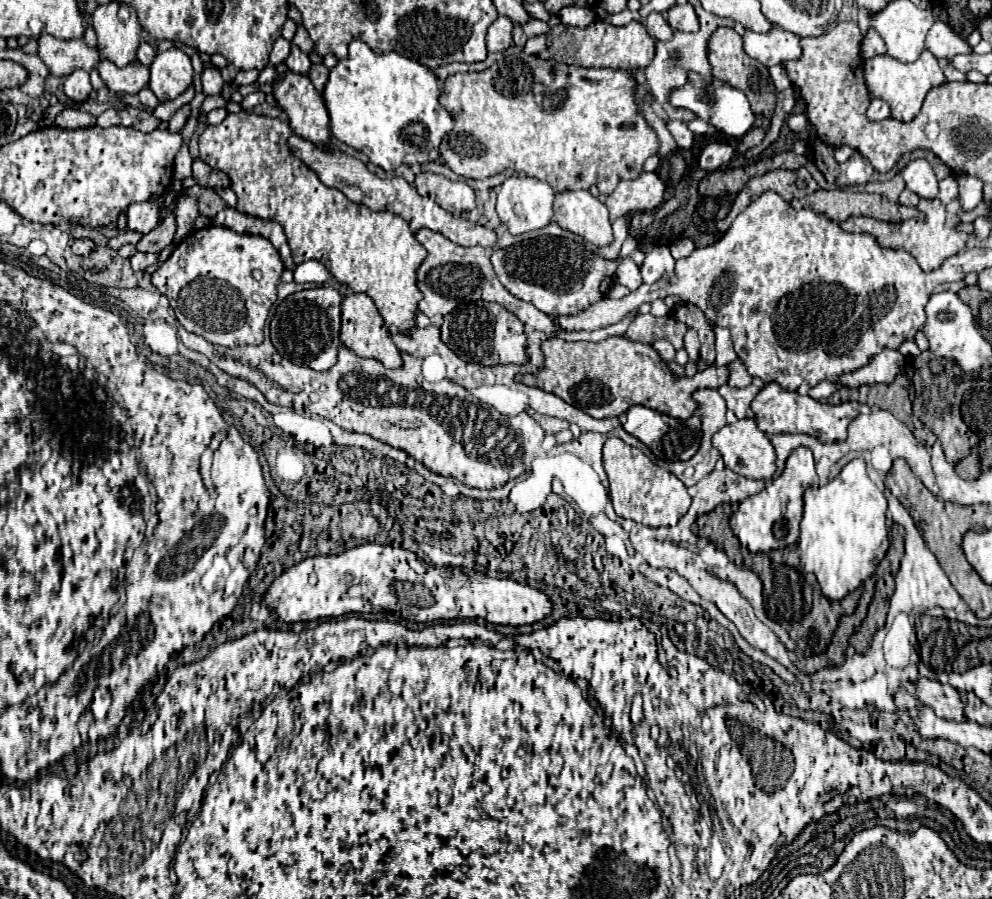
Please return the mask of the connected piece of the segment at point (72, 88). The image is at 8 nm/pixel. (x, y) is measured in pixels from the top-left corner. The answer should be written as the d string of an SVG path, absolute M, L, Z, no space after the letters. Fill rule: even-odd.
M76 70L76 72L68 74L66 80L64 80L64 92L66 92L66 96L68 96L70 100L74 100L74 102L84 102L84 100L88 100L88 96L90 96L90 92L92 92L88 72Z

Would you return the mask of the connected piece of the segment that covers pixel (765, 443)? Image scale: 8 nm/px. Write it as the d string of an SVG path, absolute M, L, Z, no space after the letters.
M744 418L744 420L738 420L736 424L728 424L728 426L720 428L712 436L712 446L720 450L726 466L740 476L746 476L752 480L758 480L758 478L764 480L776 472L776 452L770 444L768 436L762 430L758 430L758 426L752 418Z

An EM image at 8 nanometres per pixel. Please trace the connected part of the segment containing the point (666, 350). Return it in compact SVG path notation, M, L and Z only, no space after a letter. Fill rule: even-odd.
M656 340L652 346L654 346L654 350L660 354L662 360L666 360L666 362L672 362L672 360L674 360L674 352L676 352L676 350L674 350L674 346L672 346L668 340Z

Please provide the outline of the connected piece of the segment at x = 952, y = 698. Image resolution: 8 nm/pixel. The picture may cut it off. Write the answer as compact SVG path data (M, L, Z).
M920 678L914 682L914 696L924 706L930 706L940 718L956 720L956 722L966 720L962 714L964 704L960 700L960 694L950 684L946 684L946 692L944 692L944 684L940 684L938 680Z

